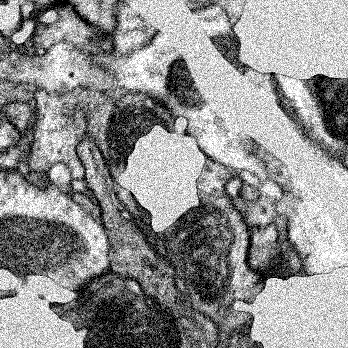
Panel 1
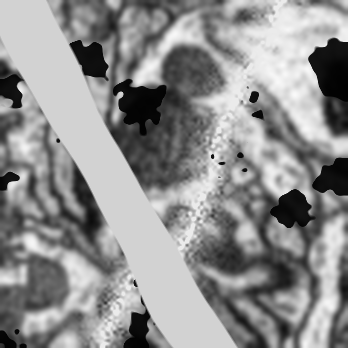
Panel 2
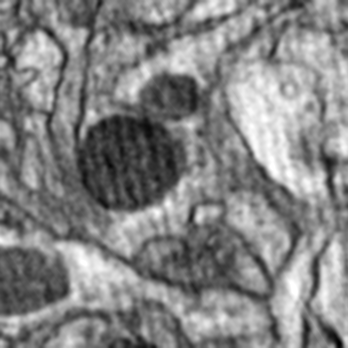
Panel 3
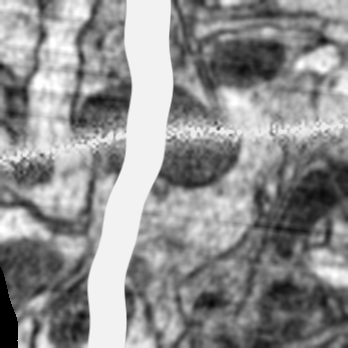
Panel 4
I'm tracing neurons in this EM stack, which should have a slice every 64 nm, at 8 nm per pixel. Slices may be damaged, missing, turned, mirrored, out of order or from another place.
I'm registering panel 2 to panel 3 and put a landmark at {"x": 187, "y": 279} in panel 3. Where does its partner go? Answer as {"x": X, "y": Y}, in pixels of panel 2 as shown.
{"x": 220, "y": 241}

